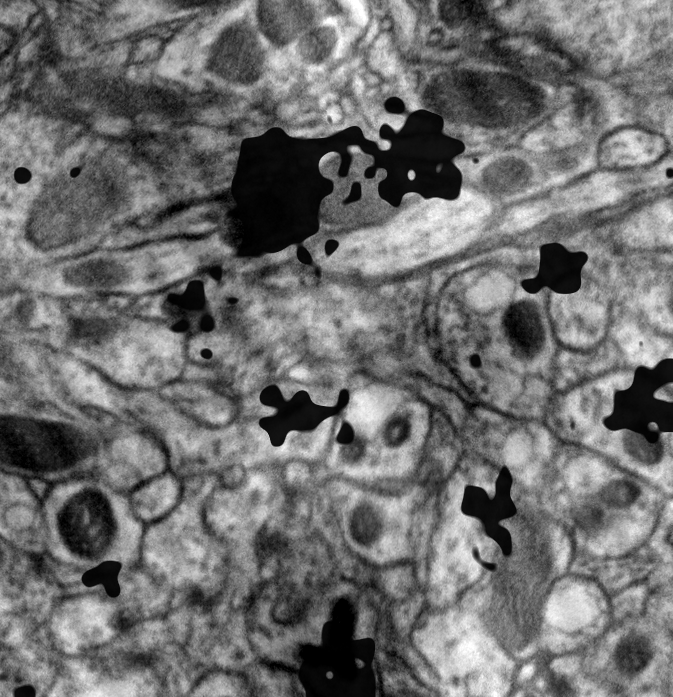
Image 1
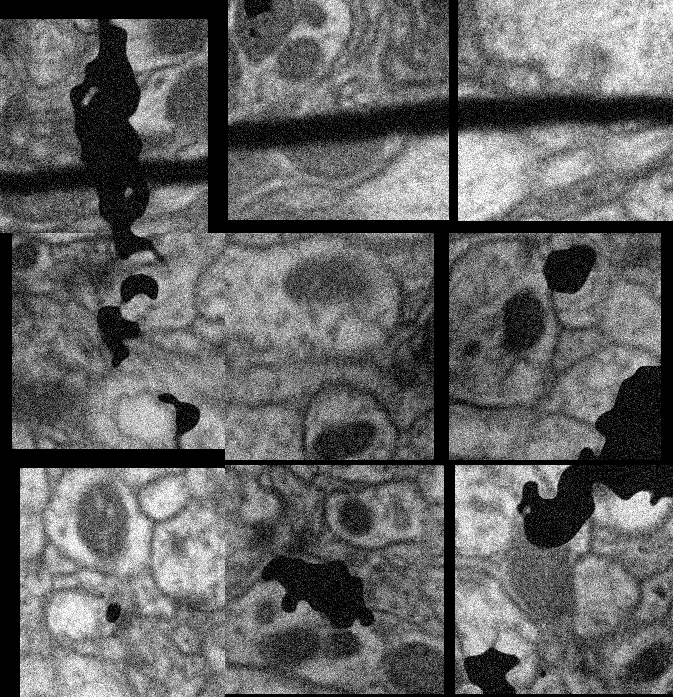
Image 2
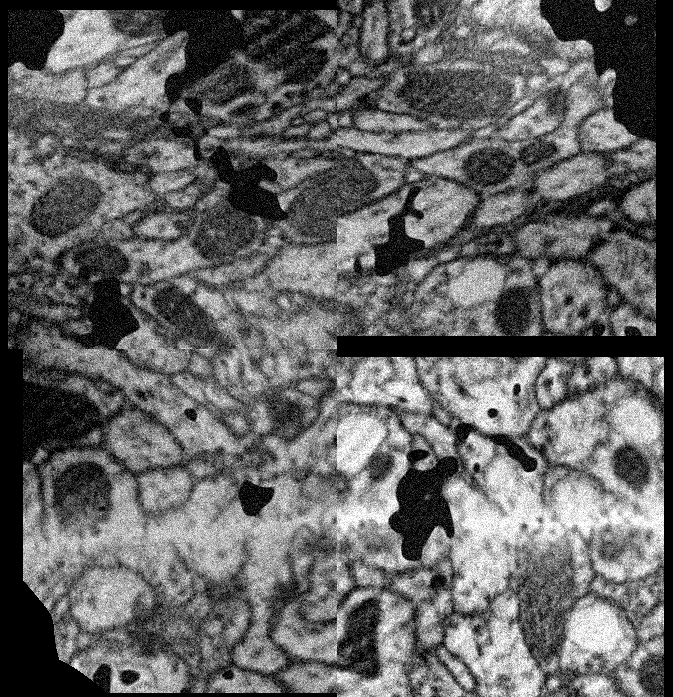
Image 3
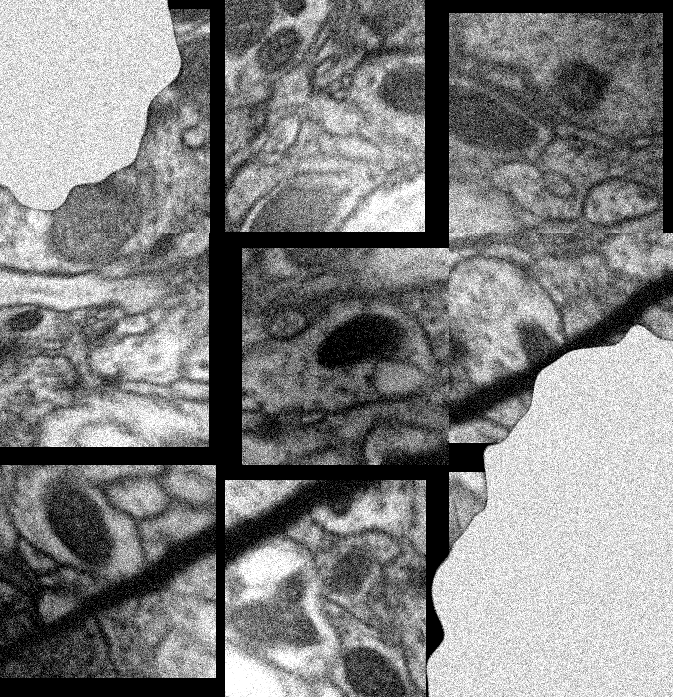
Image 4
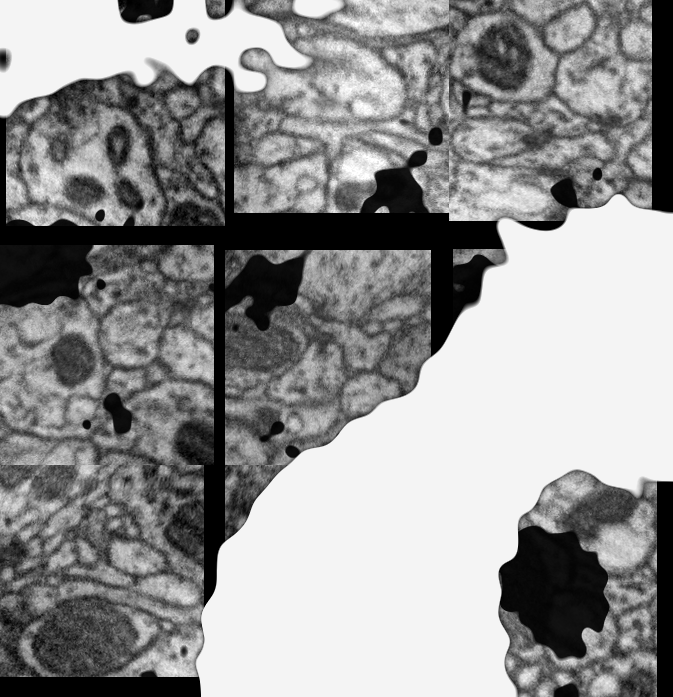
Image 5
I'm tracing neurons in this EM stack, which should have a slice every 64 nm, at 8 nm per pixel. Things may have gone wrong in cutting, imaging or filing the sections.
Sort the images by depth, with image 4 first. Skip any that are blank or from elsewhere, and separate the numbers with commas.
4, 2, 5, 1, 3

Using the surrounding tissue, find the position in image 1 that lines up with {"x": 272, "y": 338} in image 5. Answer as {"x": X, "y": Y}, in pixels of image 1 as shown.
{"x": 520, "y": 95}

